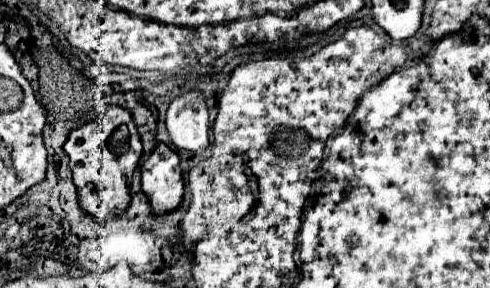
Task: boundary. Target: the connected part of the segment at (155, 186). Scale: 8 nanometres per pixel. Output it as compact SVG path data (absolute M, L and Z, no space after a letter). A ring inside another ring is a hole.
M163 143L157 145L141 167L141 183L153 215L175 211L185 193L183 175L179 171L179 155Z

